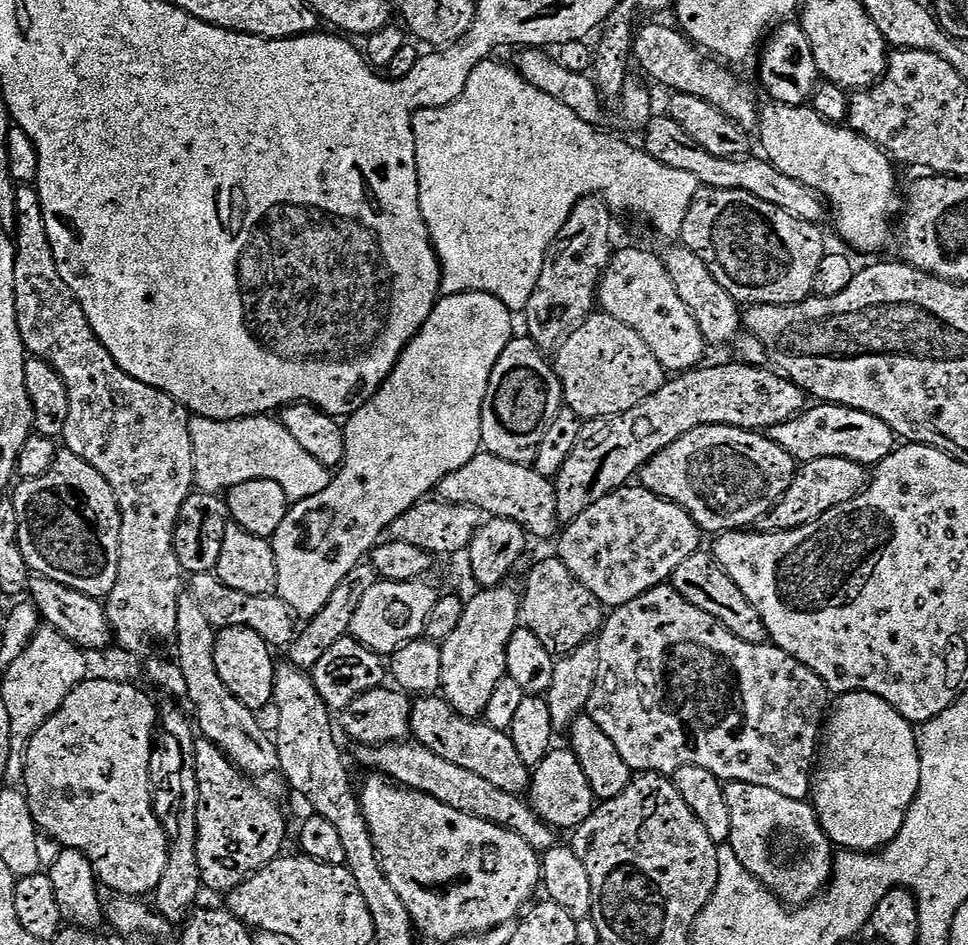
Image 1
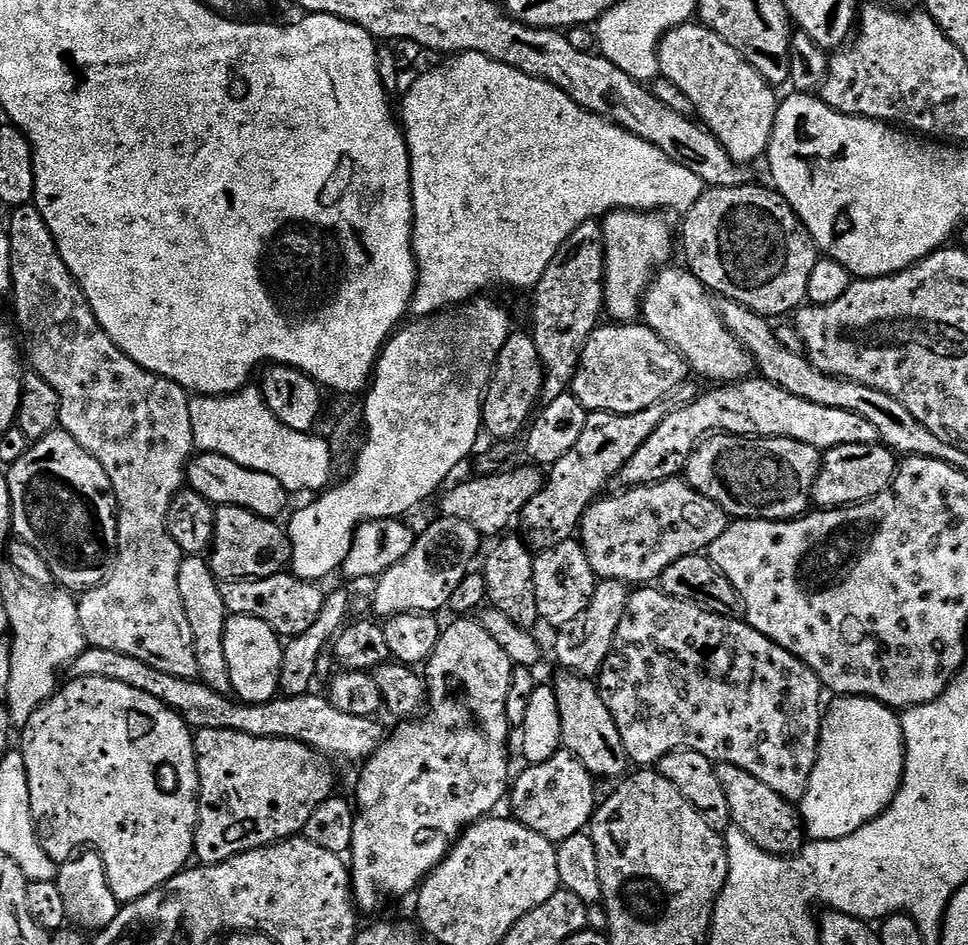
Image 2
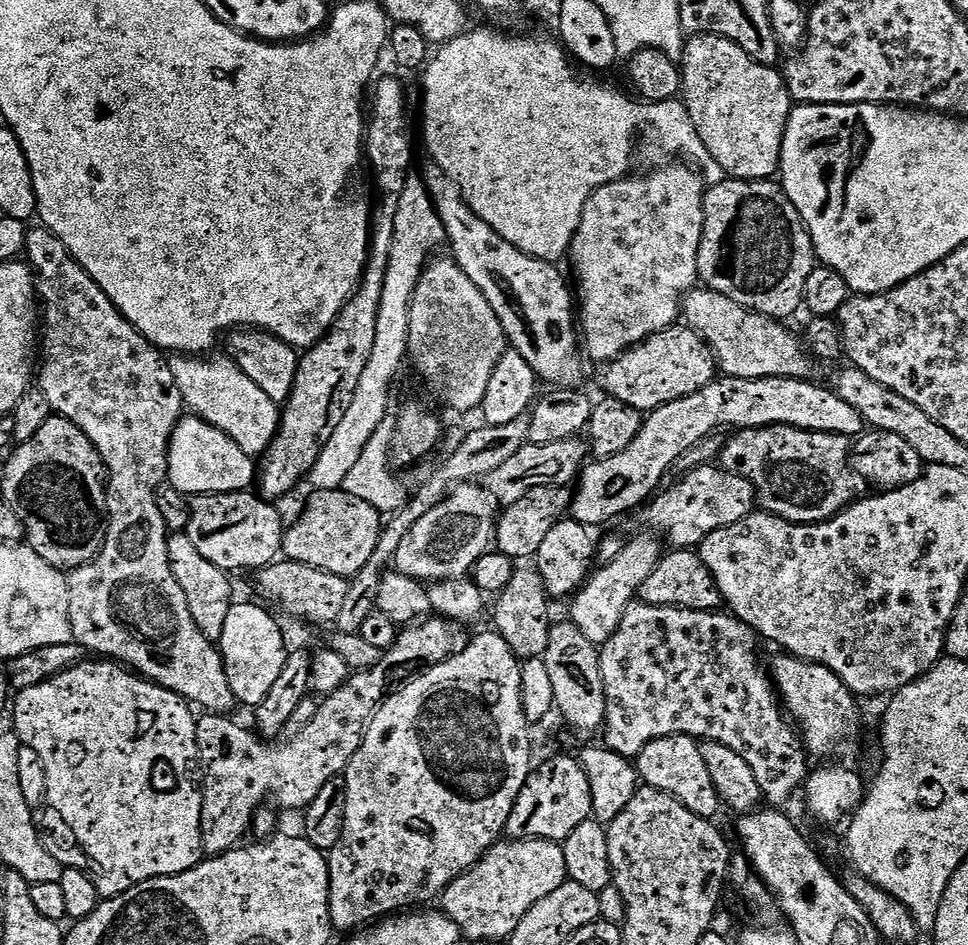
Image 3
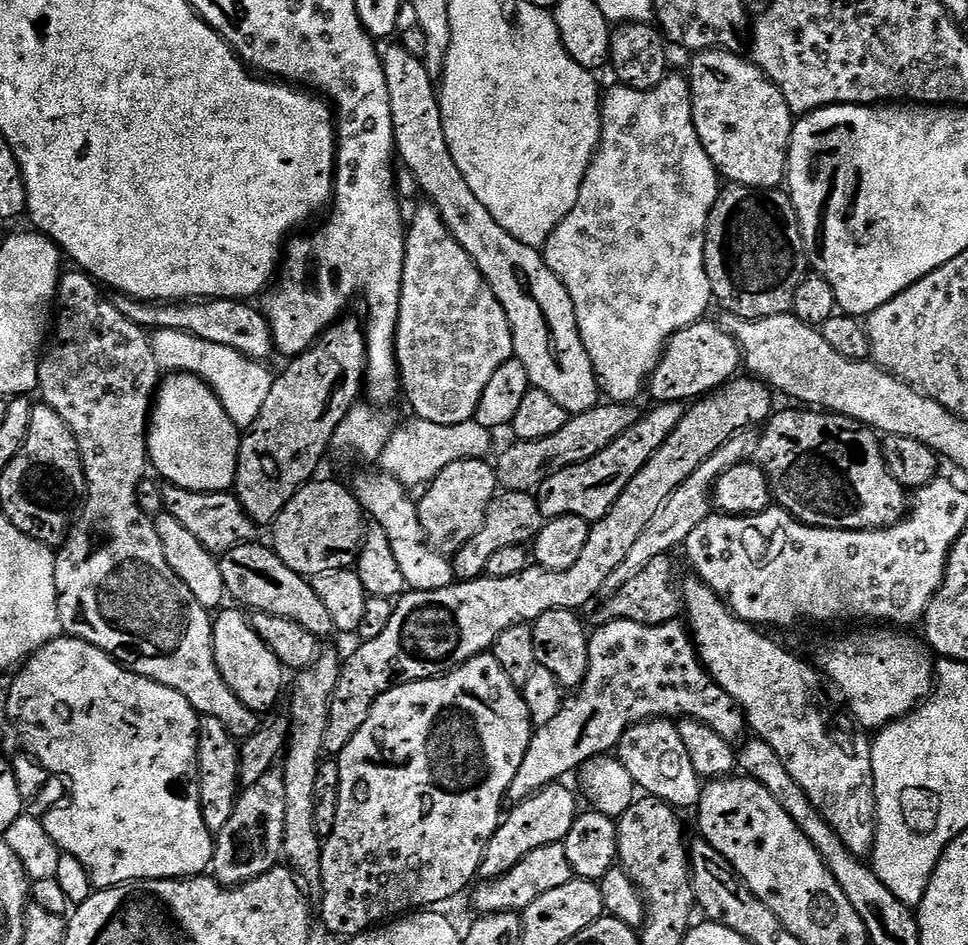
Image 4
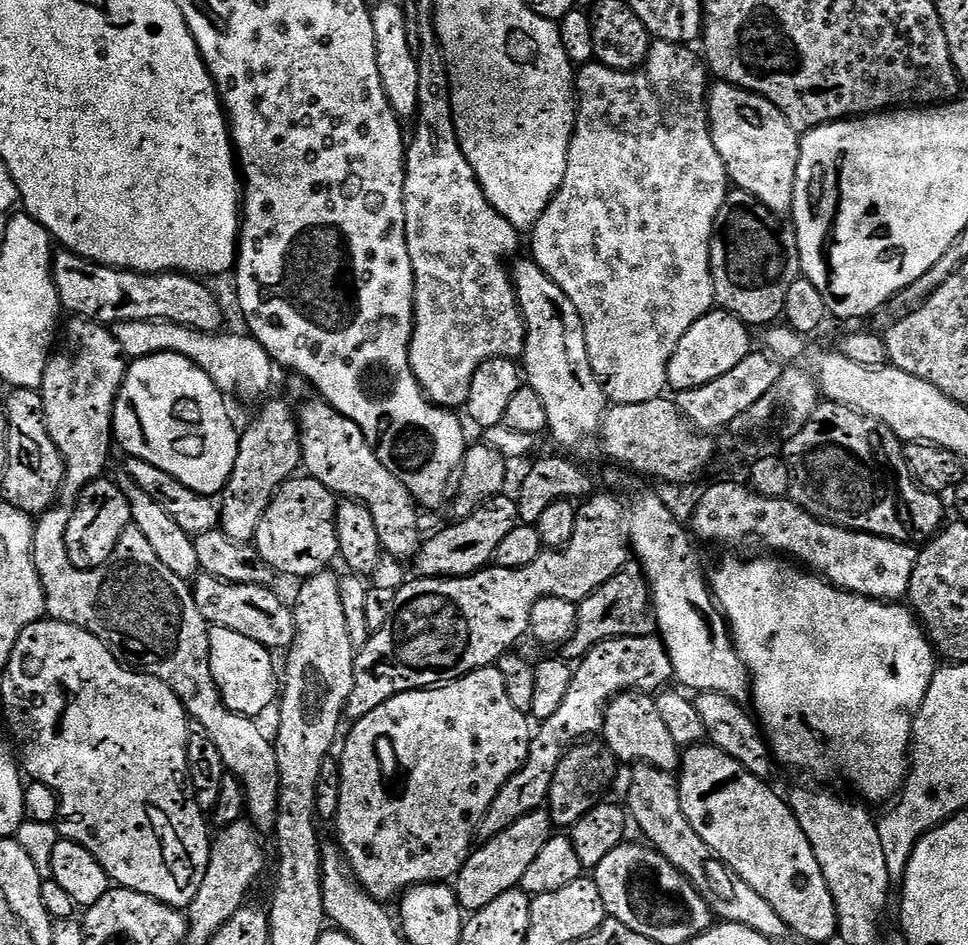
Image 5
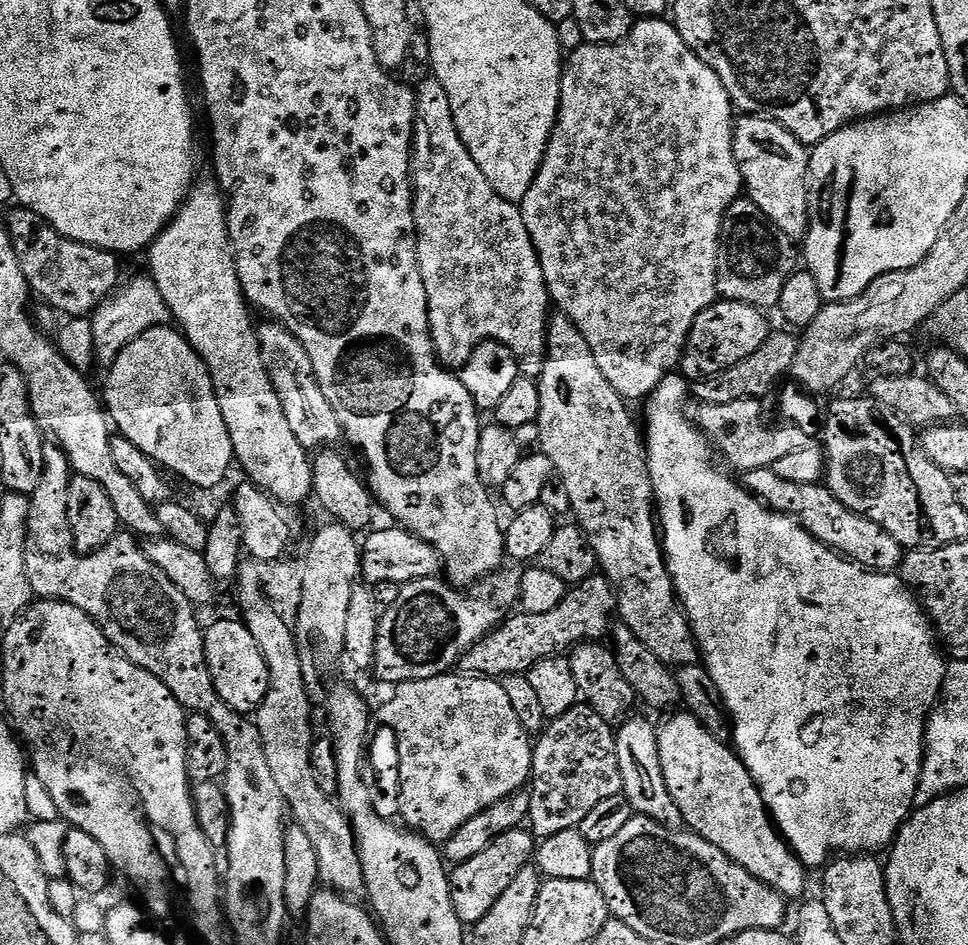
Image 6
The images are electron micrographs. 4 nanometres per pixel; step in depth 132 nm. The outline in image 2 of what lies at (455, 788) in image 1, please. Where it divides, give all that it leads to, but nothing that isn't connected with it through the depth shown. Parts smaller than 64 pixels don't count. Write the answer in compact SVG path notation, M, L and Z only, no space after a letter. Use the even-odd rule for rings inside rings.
M89 647L82 655L69 664L66 669L68 680L98 677L110 678L142 690L151 697L158 698L168 708L174 709L193 729L228 729L236 733L250 734L251 737L270 737L272 739L297 740L315 750L321 757L337 756L340 760L349 760L355 766L363 765L380 749L386 732L375 723L375 719L354 714L342 714L332 704L331 699L324 700L317 694L307 696L280 696L260 704L245 704L223 693L214 691L198 680L186 680L164 674L146 666L136 658L130 658L118 651Z

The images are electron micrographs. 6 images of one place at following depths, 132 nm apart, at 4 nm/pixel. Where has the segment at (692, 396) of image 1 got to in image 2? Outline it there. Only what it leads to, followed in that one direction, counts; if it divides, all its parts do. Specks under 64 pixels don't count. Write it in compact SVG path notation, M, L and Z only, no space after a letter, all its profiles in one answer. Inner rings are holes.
M657 406L625 416L615 416L609 412L593 412L589 415L582 438L578 438L570 454L558 458L558 462L551 465L544 488L534 494L530 502L526 502L524 511L518 517L519 523L524 523L523 539L533 553L550 550L577 535L580 520L588 507L601 499L603 492L600 491L619 477L622 466L626 466L626 462L634 458L638 446L642 446L642 442L646 442L646 438L658 430L665 414L665 409Z

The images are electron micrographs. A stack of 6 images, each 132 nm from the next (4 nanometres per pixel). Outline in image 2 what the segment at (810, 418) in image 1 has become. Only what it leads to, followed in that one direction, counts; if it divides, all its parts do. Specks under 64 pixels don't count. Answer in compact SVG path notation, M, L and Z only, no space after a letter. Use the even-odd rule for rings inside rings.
M749 378L713 389L713 392L690 401L685 408L676 408L665 414L658 430L654 430L654 434L638 446L634 458L622 466L618 477L621 489L643 488L645 484L660 484L679 477L697 446L717 434L797 440L821 450L847 444L874 444L880 440L878 430L874 430L866 418L858 418L858 414L850 414L848 410L834 410L806 402L763 378Z

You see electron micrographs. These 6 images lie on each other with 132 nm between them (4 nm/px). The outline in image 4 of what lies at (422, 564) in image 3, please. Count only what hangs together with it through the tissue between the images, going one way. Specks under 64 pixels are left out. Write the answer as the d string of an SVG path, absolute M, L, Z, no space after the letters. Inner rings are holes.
M484 458L452 462L423 489L424 497L418 500L421 524L437 549L455 554L483 527L488 505L498 492L496 469L488 462Z

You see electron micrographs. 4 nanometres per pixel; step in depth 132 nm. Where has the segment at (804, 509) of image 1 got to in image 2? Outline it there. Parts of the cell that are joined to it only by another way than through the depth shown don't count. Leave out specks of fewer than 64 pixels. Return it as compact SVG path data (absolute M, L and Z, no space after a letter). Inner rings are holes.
M883 443L847 444L823 453L820 473L812 487L812 504L820 510L850 508L883 494L898 471L898 456Z

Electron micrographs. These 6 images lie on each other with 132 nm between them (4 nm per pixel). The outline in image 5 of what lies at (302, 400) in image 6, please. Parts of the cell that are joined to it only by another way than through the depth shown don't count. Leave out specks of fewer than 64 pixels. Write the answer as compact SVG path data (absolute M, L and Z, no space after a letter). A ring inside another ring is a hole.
M315 399L306 401L300 410L298 408L300 459L303 471L330 489L333 495L354 499L366 505L371 512L371 517L374 518L380 547L387 555L389 553L396 558L413 559L419 552L422 535L420 536L418 520L420 512L412 495L386 466L382 466L382 462L376 457L373 441L366 434L362 434L357 424L350 422L350 418L346 418L338 410L331 408L324 399Z

